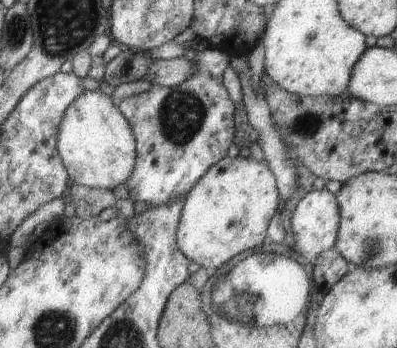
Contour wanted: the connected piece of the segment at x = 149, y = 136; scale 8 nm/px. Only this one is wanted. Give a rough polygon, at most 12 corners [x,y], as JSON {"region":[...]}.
{"region":[[230,57],[116,105],[135,139],[129,200],[179,199],[227,156]]}

